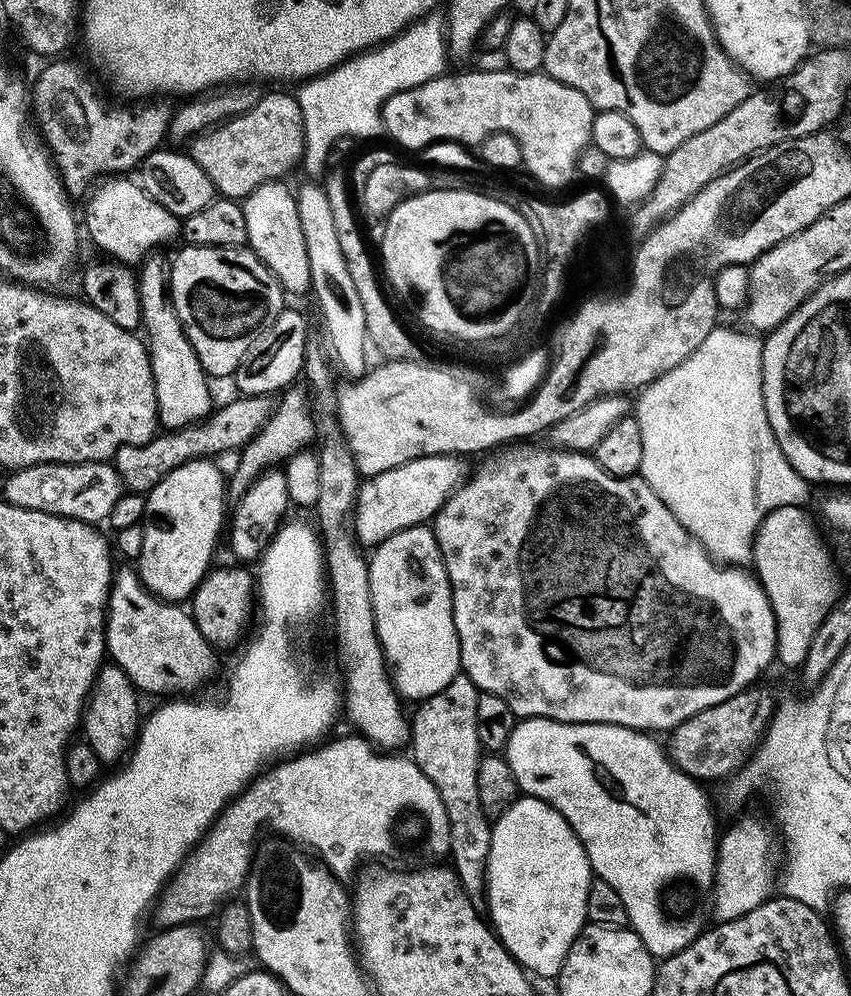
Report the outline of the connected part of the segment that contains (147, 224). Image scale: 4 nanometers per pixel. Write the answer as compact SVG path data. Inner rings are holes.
M108 174L105 180L88 196L88 205L82 212L82 224L88 227L88 236L116 262L143 261L151 248L168 244L182 232L181 221L169 208L154 202L141 190L135 179L124 174Z

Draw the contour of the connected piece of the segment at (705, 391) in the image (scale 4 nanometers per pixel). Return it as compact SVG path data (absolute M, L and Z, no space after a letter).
M717 327L709 336L689 354L678 366L674 366L669 372L663 372L657 380L639 389L636 404L634 400L634 415L638 426L642 430L642 462L639 475L662 498L662 502L686 526L694 539L711 554L712 559L724 566L744 566L752 559L752 543L756 537L758 526L774 510L778 510L787 504L803 505L808 496L809 481L797 474L794 466L782 454L778 442L772 433L772 427L768 421L768 415L764 409L764 391L762 390L762 373L760 370L761 341L755 335L742 332L731 332L728 328Z

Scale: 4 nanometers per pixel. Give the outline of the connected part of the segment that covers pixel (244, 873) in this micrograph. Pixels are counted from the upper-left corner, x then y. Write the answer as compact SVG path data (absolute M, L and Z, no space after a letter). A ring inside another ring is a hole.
M359 734L351 735L352 736L340 736L337 740L329 739L327 742L313 747L311 750L305 751L303 754L293 755L291 757L293 760L288 760L285 764L278 765L277 768L272 769L266 773L265 776L264 773L259 775L235 800L224 807L224 811L216 817L215 822L212 823L212 827L205 832L203 840L199 841L199 843L189 851L188 855L184 857L180 867L176 869L172 879L165 884L163 892L160 893L154 905L154 916L156 912L156 920L160 923L159 927L161 929L173 928L176 924L190 924L203 921L203 916L210 914L212 916L221 905L237 895L236 891L238 891L239 888L241 891L241 889L245 887L248 879L248 867L252 864L252 857L254 855L252 839L255 838L256 831L258 831L263 824L280 824L281 830L296 843L293 845L303 846L309 853L317 852L317 854L312 854L315 854L318 857L319 863L323 864L324 867L341 882L348 882L348 879L351 881L353 877L357 875L356 867L358 867L363 860L370 859L371 856L398 855L400 848L396 844L412 844L412 852L420 859L420 862L440 862L449 855L450 822L446 818L446 806L442 806L442 798L438 798L438 790L434 790L434 782L430 782L430 778L426 778L426 774L422 774L422 770L418 767L416 761L407 755L393 754L391 751L381 750L365 740L363 736Z

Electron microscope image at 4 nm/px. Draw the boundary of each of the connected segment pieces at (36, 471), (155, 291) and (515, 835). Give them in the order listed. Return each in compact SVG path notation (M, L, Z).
M95 460L89 464L31 464L7 473L3 499L26 510L38 510L87 524L99 525L122 495L120 476L111 463Z
M145 259L142 264L144 269L138 272L142 306L140 322L143 335L146 337L152 385L156 391L158 420L165 429L175 430L184 427L185 424L194 424L197 420L203 420L208 415L213 407L212 396L208 393L210 377L205 372L198 354L192 349L182 322L174 310L165 265L163 268L158 261L152 259Z
M524 794L503 814L495 817L488 859L486 916L504 949L533 977L559 977L566 954L579 938L581 930L586 927L586 898L590 894L593 879L594 873L582 842L574 834L566 818L562 818L562 814L558 814L558 810L554 810L546 802L536 796Z

